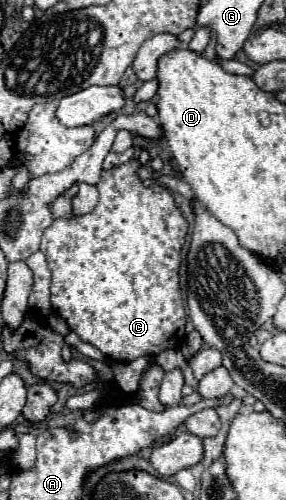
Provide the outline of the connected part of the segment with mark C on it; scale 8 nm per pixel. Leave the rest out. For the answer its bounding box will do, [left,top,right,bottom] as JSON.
[40,159,188,361]

